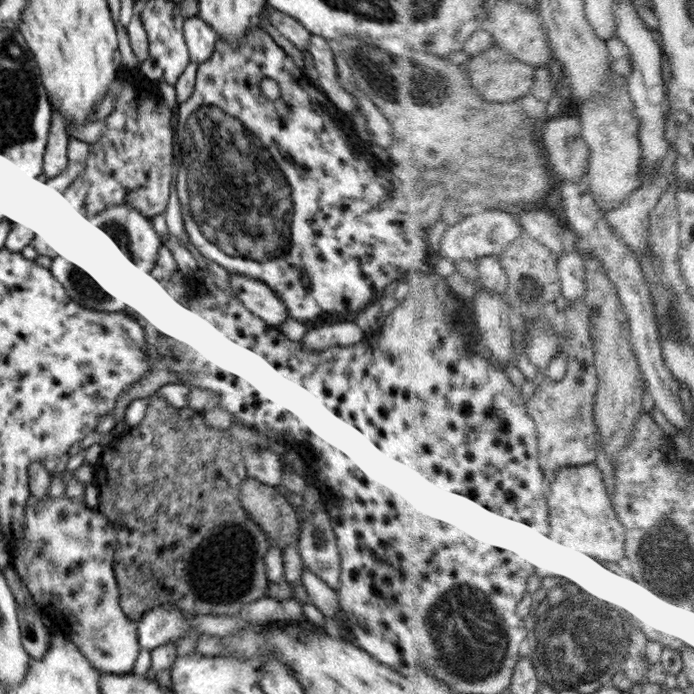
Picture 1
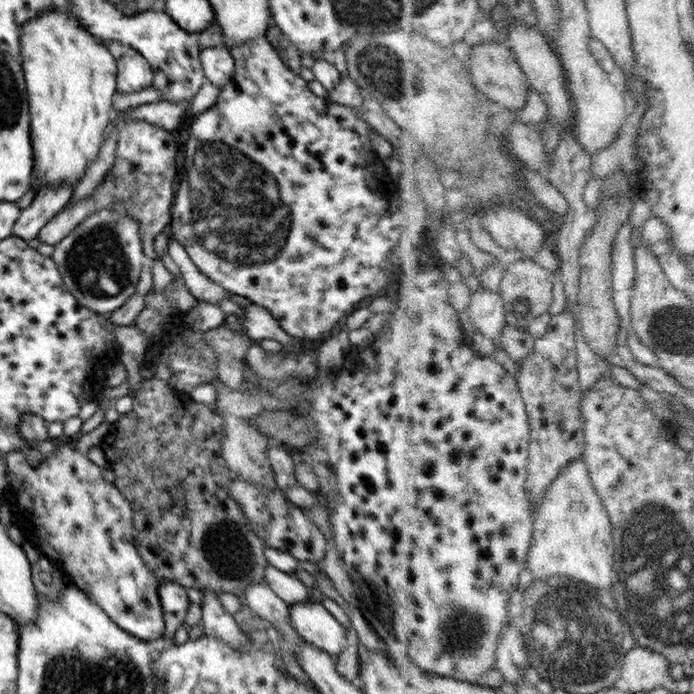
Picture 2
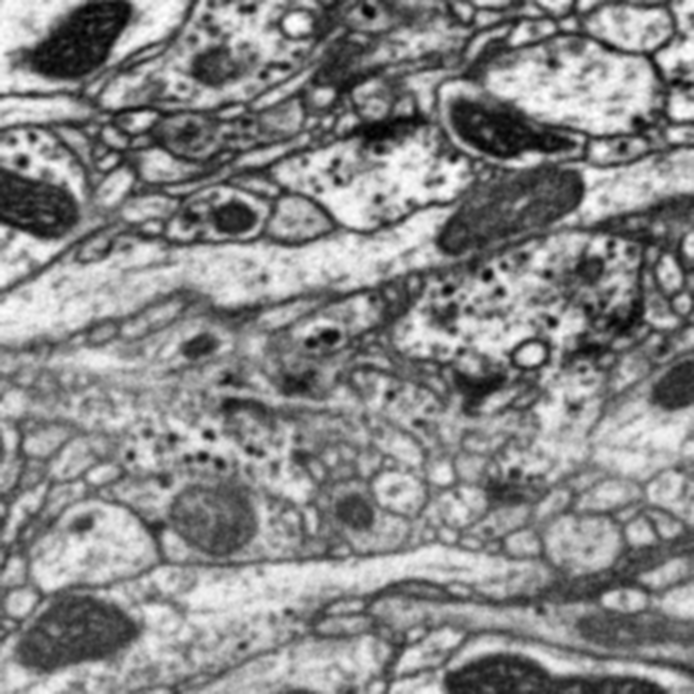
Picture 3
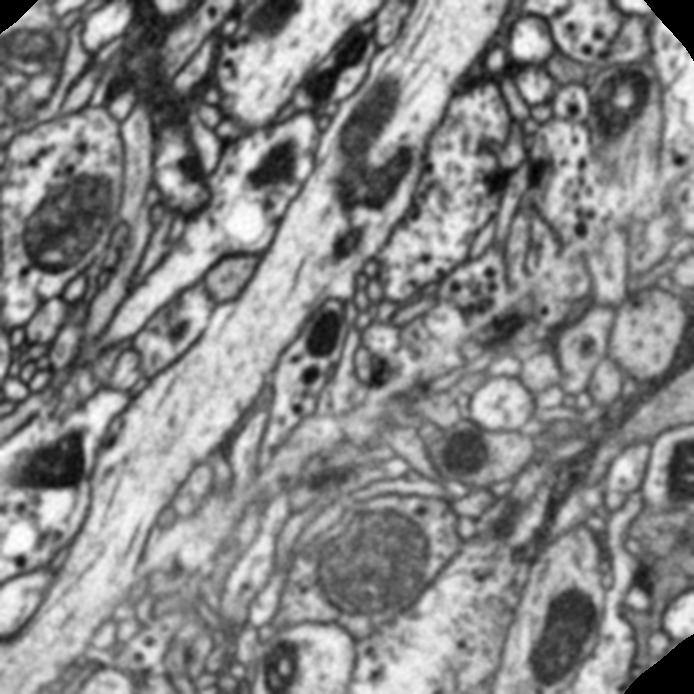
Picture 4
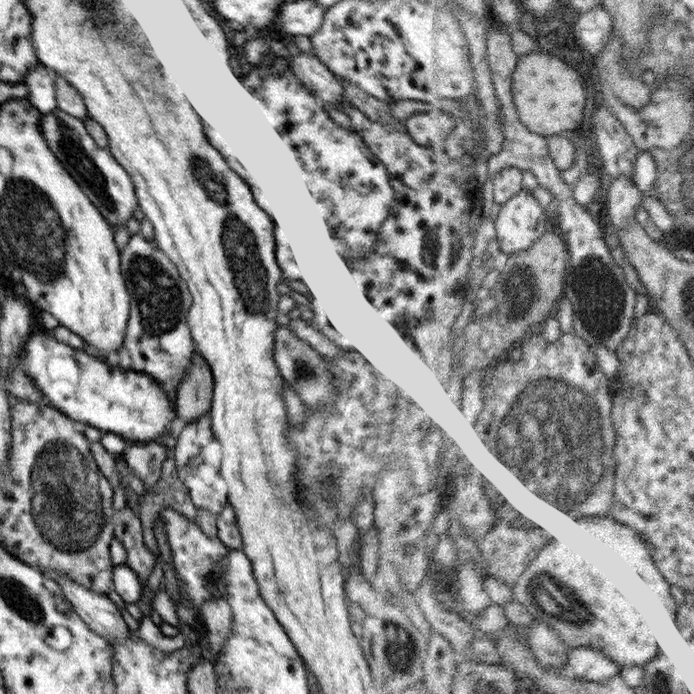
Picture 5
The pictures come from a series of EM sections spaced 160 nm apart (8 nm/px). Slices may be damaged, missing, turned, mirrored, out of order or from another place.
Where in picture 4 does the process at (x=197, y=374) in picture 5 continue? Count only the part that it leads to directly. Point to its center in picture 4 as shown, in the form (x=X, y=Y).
(x=225, y=281)

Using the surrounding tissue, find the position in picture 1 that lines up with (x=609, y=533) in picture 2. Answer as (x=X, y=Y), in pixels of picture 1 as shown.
(x=621, y=526)

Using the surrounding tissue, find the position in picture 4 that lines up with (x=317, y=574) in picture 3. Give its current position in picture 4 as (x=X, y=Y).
(x=486, y=529)

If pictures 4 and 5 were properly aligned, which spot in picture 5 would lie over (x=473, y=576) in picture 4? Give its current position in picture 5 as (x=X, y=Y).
(x=618, y=368)

